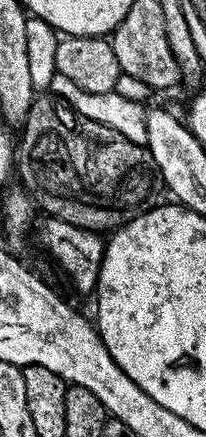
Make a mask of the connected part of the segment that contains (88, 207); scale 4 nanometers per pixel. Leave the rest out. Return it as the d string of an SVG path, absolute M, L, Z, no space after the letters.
M51 93L40 94L32 101L31 108L27 114L27 120L21 124L21 131L23 131L23 136L18 136L17 139L17 179L19 175L20 181L24 183L20 184L33 196L38 210L42 212L44 216L60 219L69 225L77 225L86 231L110 233L114 231L115 228L122 227L124 223L128 223L133 217L137 217L140 211L148 206L149 200L147 200L147 198L154 193L155 183L157 184L157 172L154 159L146 146L135 144L123 136L121 132L118 132L117 129L111 128L107 124L102 124L101 121L91 120L89 117L83 116L81 113L75 111L74 108L68 106L62 99L56 98L55 95Z

